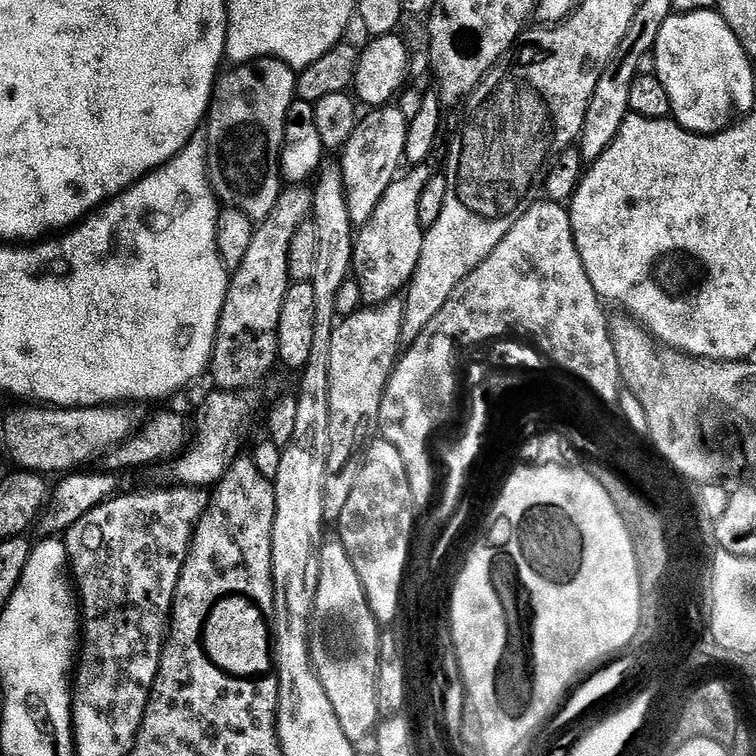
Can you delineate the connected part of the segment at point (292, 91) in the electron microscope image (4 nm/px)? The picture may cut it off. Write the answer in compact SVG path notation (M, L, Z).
M260 58L255 62L237 63L232 69L221 71L216 77L216 86L212 89L212 103L208 106L208 114L206 117L206 132L208 128L208 145L206 151L208 154L208 179L212 182L213 193L225 205L237 208L240 212L245 212L253 222L261 222L270 214L270 210L274 210L274 202L278 202L282 191L282 177L280 175L280 149L284 147L284 122L286 114L290 110L293 99L296 96L296 77L297 73L289 66L283 64L280 60L271 58Z

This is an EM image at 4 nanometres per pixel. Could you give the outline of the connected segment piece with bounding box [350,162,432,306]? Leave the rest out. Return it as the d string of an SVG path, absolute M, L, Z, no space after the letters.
M425 162L409 167L408 173L405 171L393 180L371 218L355 233L350 276L361 288L365 305L379 306L386 300L399 297L418 266L426 231L425 225L420 225L420 199L432 180L430 165Z

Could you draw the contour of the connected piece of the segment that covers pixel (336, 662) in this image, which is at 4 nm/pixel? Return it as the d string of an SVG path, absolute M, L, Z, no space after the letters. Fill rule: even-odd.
M325 543L319 549L320 575L314 580L314 619L310 624L310 664L322 682L322 690L326 690L326 698L330 698L330 706L334 706L338 722L342 722L342 734L346 734L346 738L353 742L361 742L360 740L367 736L369 739L376 732L381 719L378 710L378 684L382 625L376 621L375 614L370 610L356 567L350 562L343 543L335 543Z

